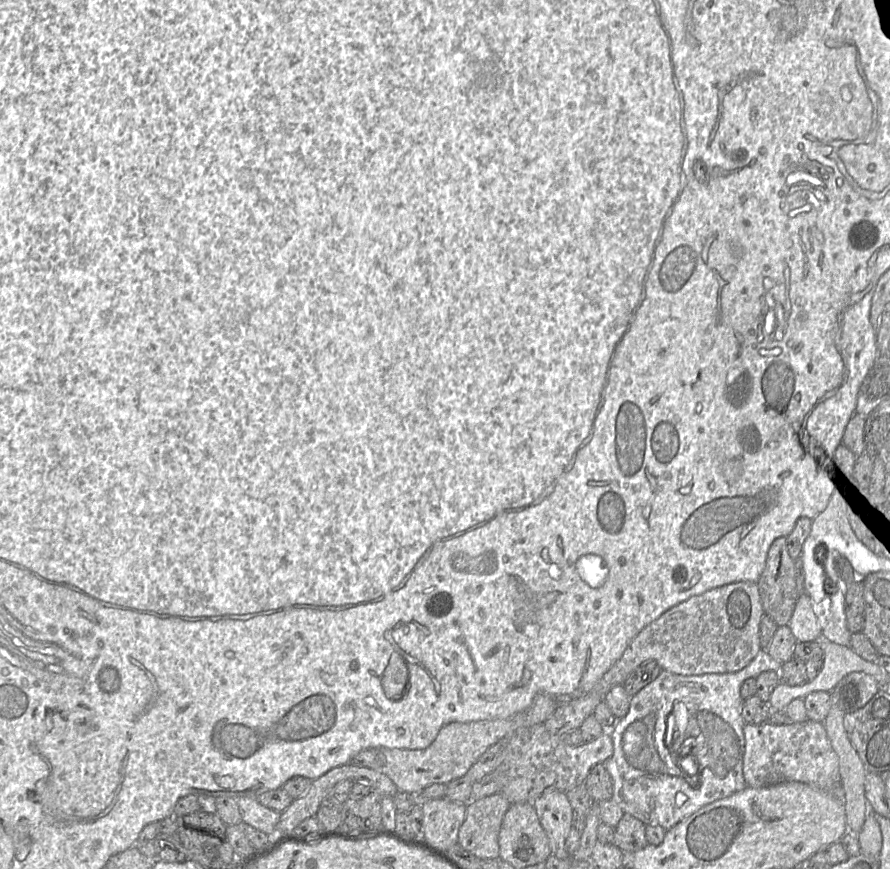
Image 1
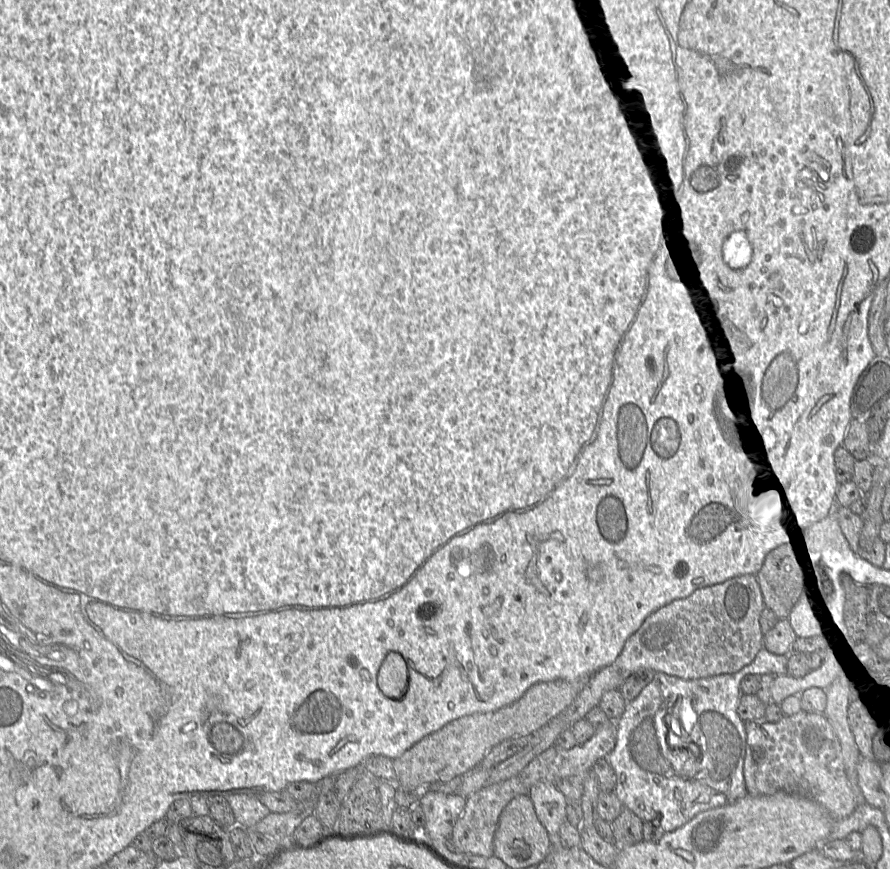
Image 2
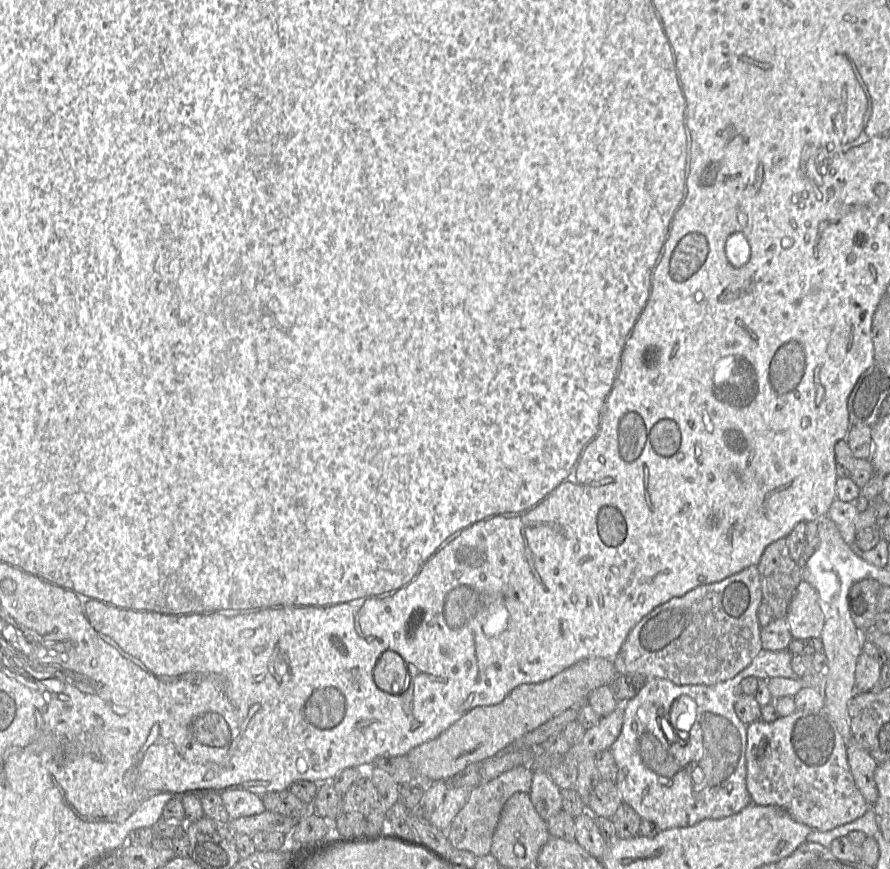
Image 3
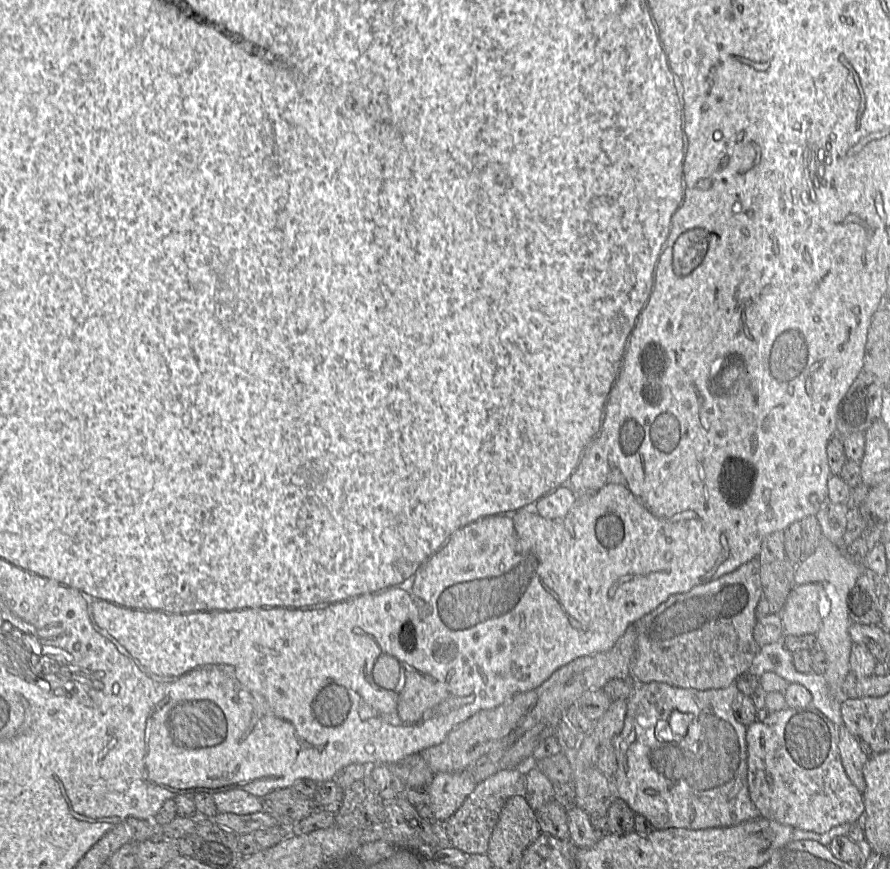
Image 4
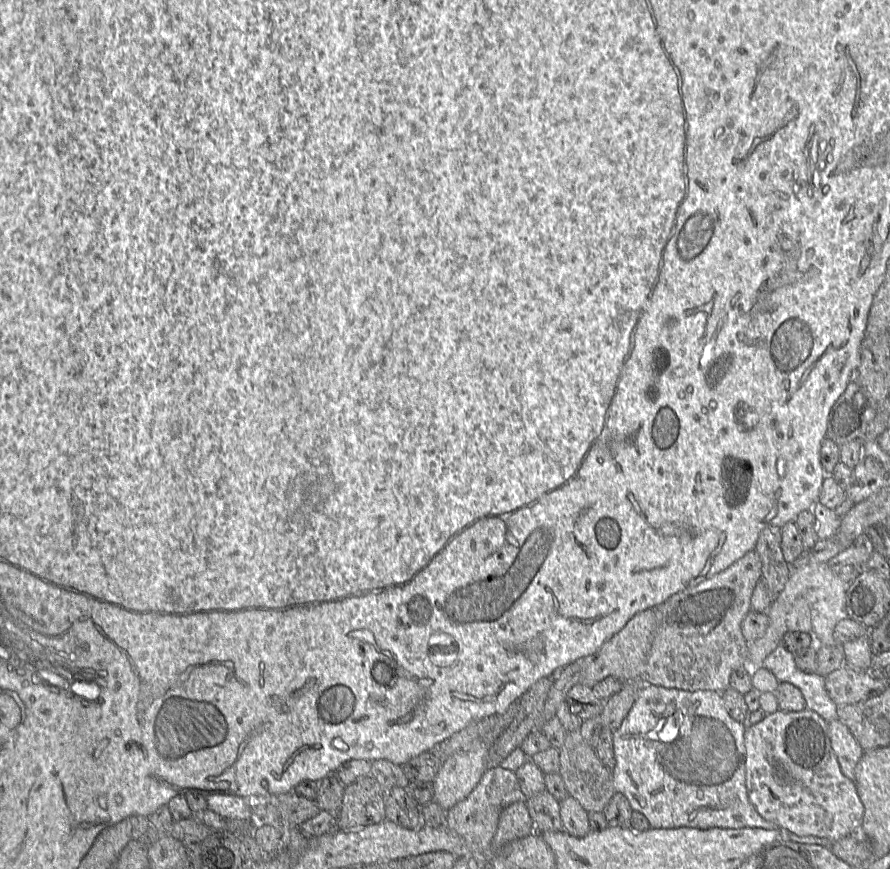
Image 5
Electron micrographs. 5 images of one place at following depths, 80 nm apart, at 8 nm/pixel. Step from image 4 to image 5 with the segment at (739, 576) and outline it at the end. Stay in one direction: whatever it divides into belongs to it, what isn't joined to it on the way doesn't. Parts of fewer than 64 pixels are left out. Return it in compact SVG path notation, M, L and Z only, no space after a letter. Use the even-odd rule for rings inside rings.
M751 550L747 552L743 557L735 561L728 568L714 575L711 579L705 580L696 586L687 588L677 594L674 594L659 606L651 608L655 609L658 626L655 631L655 636L652 642L646 669L639 679L640 684L656 685L665 688L673 688L686 691L712 690L716 692L723 692L724 690L729 688L730 676L732 672L741 666L748 665L748 641L746 641L742 634L741 624L746 615L751 611L751 596L757 583L761 581L761 573L762 562L760 556L756 550Z

